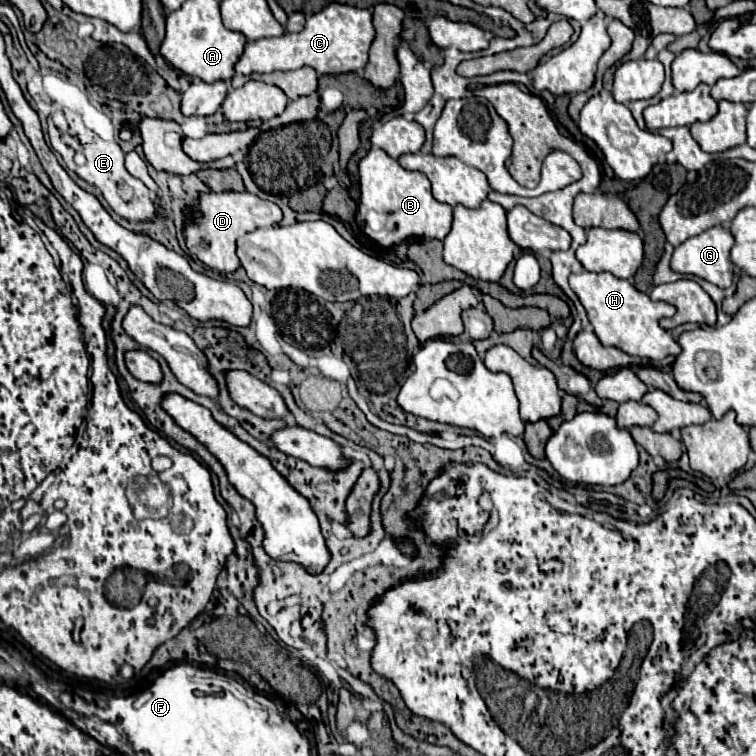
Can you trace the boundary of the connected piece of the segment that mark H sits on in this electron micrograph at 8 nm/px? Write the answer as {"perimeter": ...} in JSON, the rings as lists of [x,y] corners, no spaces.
{"perimeter":[[[582,271],[578,275],[570,275],[570,287],[584,305],[594,333],[602,345],[612,345],[628,355],[646,359],[664,359],[666,355],[678,355],[682,351],[672,333],[658,325],[662,317],[672,317],[676,313],[670,303],[652,301],[646,293],[638,291],[628,279],[618,279],[606,271]]]}

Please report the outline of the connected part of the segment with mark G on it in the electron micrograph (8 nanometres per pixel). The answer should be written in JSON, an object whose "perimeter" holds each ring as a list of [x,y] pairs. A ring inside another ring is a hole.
{"perimeter":[[[712,227],[712,229],[706,229],[704,233],[700,235],[694,235],[690,237],[688,241],[684,241],[682,245],[678,245],[672,253],[672,263],[670,267],[676,271],[676,273],[682,273],[682,275],[696,275],[696,277],[702,277],[714,285],[718,285],[720,289],[726,289],[732,285],[732,271],[734,271],[734,265],[730,261],[730,249],[734,245],[734,237],[728,229],[724,227]]]}

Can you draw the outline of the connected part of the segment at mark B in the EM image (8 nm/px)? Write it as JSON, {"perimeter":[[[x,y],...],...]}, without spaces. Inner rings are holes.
{"perimeter":[[[372,147],[358,163],[360,167],[360,205],[356,221],[362,231],[382,247],[404,243],[412,237],[444,239],[452,225],[452,207],[432,197],[430,181],[424,173],[408,171],[386,151]]]}

